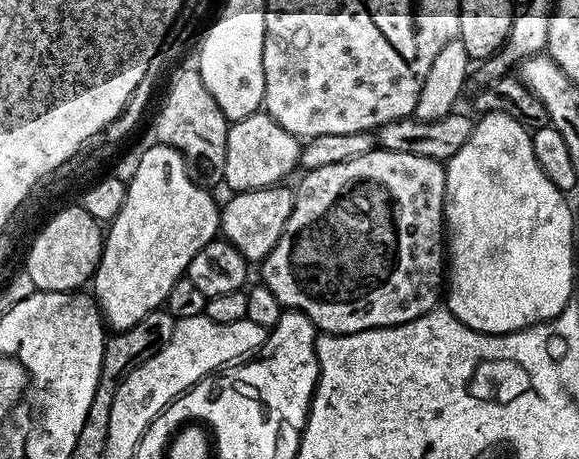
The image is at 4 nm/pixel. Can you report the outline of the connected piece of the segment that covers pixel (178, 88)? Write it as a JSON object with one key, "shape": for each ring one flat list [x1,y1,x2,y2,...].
{"shape":[[196,67,180,68,168,77,169,93,157,112,156,139,181,153,186,165,192,169,200,183,206,186,220,185,225,175,230,121,225,119,223,110,219,110,219,102,211,98,211,90,203,86,203,78]]}

